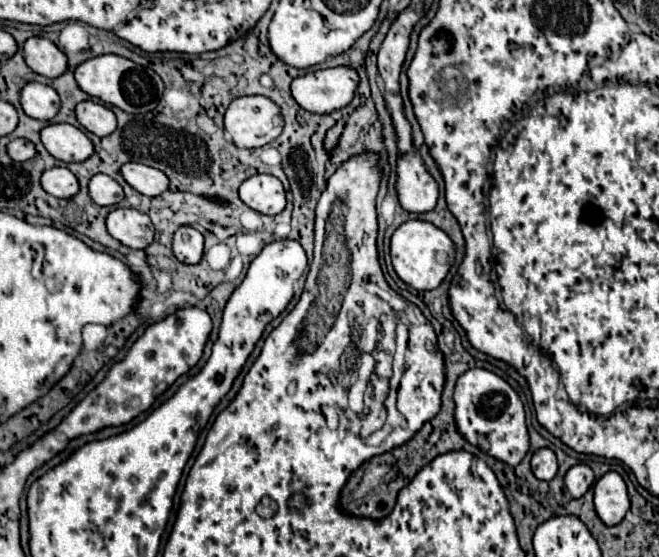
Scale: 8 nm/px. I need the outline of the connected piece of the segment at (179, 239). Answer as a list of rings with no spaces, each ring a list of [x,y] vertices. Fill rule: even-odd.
[[[182,226],[174,234],[174,256],[184,264],[198,264],[204,250],[202,234],[192,226]]]

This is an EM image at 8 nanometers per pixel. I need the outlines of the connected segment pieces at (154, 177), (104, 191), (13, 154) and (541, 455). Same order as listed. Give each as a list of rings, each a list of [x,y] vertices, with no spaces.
[[[128,162],[122,166],[122,176],[124,180],[138,190],[144,196],[160,196],[162,192],[168,190],[168,176],[152,166],[138,164],[138,162]]]
[[[96,174],[96,176],[92,176],[88,188],[90,188],[92,200],[94,200],[98,206],[114,206],[114,204],[118,204],[118,202],[124,198],[122,186],[120,186],[114,178],[110,178],[110,176],[106,176],[106,174]]]
[[[18,138],[18,140],[12,140],[8,144],[8,154],[16,162],[26,162],[26,160],[30,160],[30,158],[36,156],[36,146],[30,140]]]
[[[540,448],[538,452],[534,452],[532,472],[534,476],[538,476],[538,480],[552,480],[556,476],[556,470],[558,470],[556,454],[550,448]]]

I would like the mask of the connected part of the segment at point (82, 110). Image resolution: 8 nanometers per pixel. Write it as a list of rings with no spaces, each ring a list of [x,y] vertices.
[[[94,100],[80,102],[76,106],[76,118],[78,122],[92,134],[96,136],[108,136],[116,128],[116,116],[110,108],[104,104],[98,104]]]

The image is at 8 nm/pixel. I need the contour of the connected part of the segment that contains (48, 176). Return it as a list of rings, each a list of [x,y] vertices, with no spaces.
[[[50,168],[42,174],[42,188],[56,198],[72,198],[78,194],[78,178],[68,168]]]

